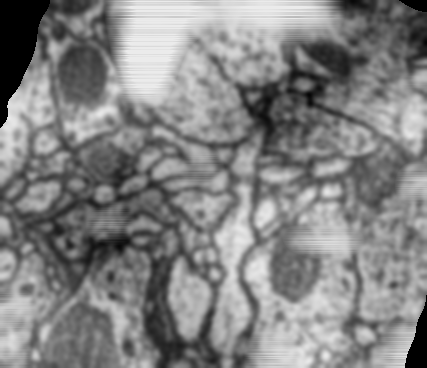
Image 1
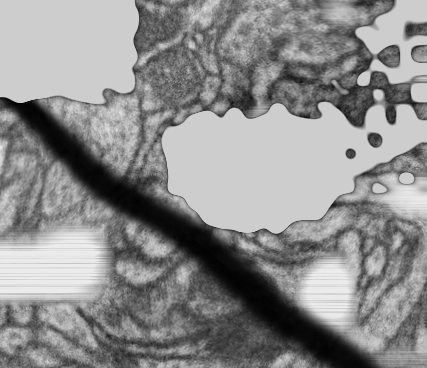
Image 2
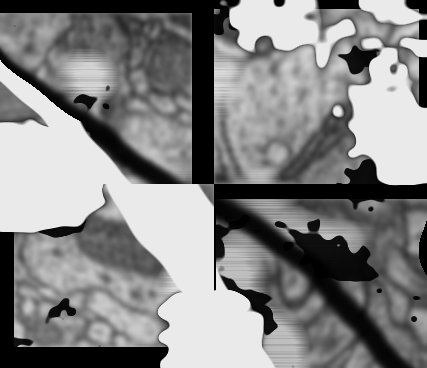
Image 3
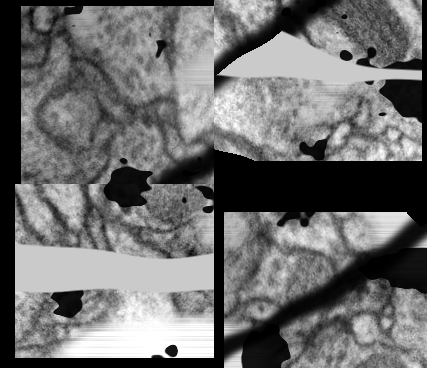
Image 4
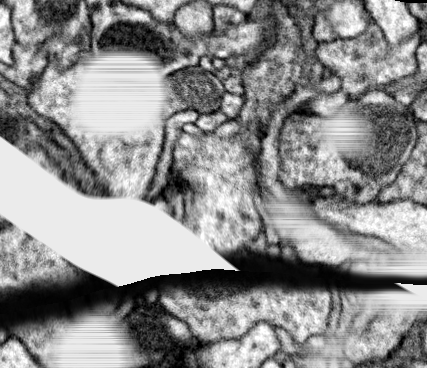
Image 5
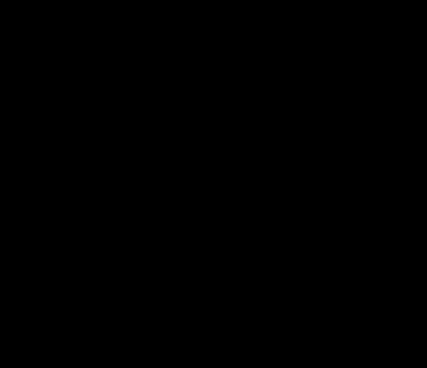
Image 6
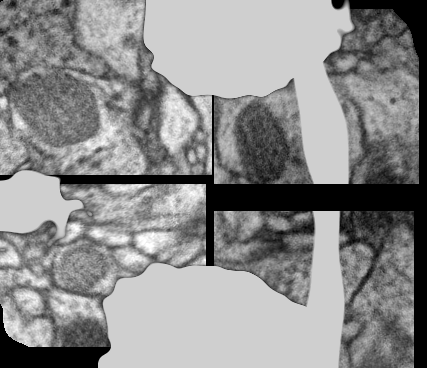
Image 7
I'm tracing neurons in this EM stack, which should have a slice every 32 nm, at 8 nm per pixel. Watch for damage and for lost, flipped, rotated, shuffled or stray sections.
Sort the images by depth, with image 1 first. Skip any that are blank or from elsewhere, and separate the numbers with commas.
1, 7, 4, 5, 3, 2

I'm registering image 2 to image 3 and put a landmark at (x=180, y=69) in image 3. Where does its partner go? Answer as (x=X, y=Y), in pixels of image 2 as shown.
(x=166, y=82)

